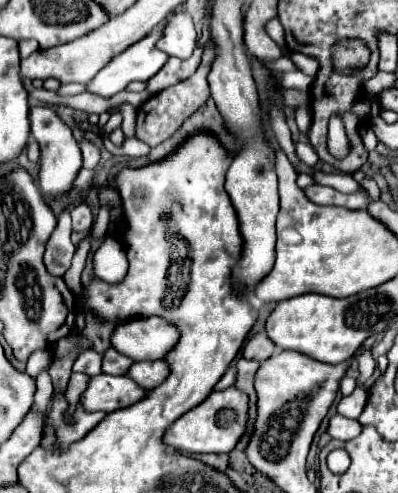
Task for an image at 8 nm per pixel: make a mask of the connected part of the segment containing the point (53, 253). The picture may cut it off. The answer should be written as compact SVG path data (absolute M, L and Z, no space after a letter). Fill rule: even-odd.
M64 211L58 219L58 225L56 225L50 241L46 243L46 253L43 255L44 265L50 275L62 277L70 267L72 255L76 251L74 243L70 241L70 233L72 233L70 213Z

